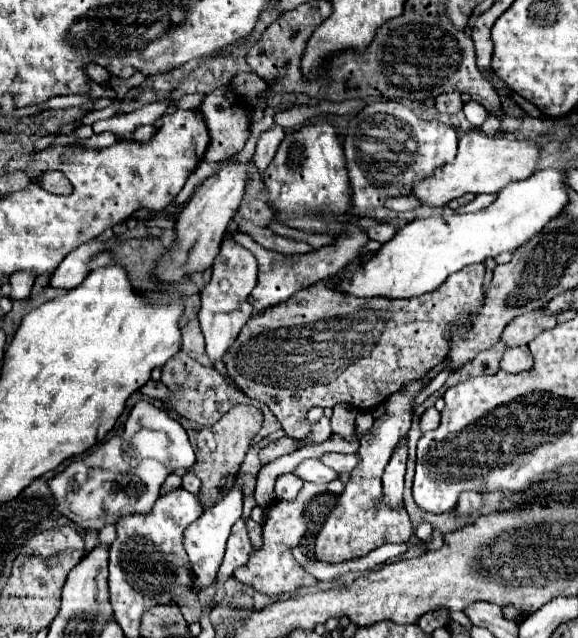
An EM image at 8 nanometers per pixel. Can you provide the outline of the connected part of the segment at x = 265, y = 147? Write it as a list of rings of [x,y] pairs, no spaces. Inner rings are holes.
[[[273,125],[269,131],[265,131],[257,141],[257,151],[253,155],[253,165],[257,171],[265,171],[271,159],[275,157],[275,151],[279,143],[283,141],[283,129],[279,125]]]

